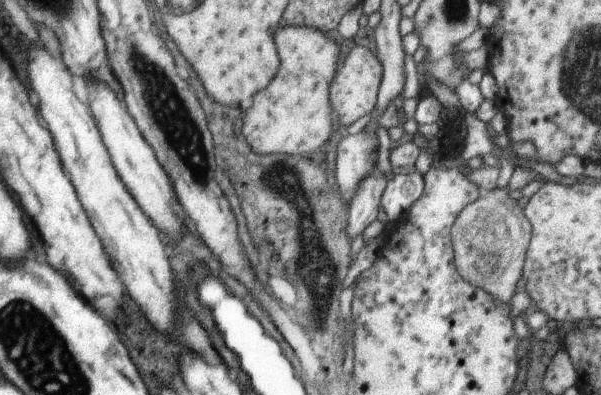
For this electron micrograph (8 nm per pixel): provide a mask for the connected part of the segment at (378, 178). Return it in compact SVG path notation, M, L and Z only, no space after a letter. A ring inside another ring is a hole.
M375 168L357 186L355 196L349 201L350 227L347 228L347 236L351 236L351 240L363 234L365 228L377 219L381 197L387 183L385 175Z

